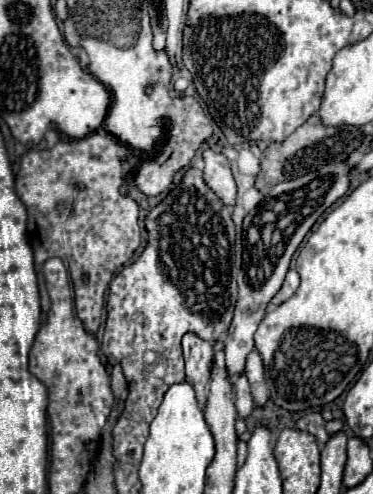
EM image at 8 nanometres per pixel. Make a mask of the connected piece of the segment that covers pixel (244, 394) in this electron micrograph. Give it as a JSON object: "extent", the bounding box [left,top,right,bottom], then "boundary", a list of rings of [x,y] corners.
{"extent":[235,374,253,418],"boundary":[[[239,374],[235,378],[235,406],[237,406],[237,412],[241,418],[249,416],[249,412],[253,408],[253,396],[251,396],[249,382],[247,382],[245,374]]]}

